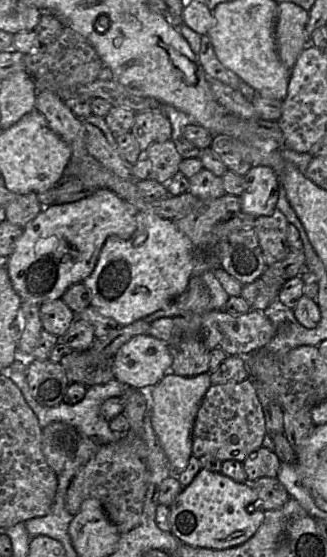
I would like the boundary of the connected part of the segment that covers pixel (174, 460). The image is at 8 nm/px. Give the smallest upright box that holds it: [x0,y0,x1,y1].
[152,373,211,475]

